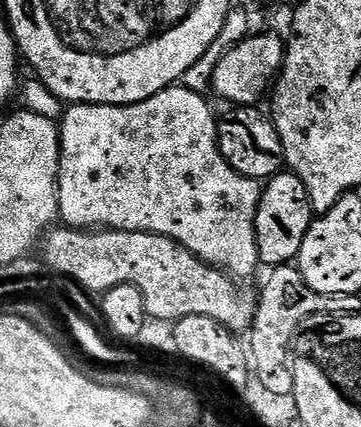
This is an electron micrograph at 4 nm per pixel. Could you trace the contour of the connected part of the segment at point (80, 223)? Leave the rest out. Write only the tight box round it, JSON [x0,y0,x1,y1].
[55,86,263,277]

